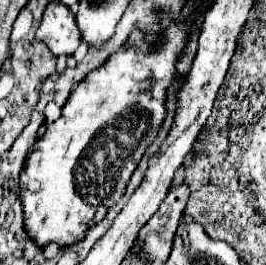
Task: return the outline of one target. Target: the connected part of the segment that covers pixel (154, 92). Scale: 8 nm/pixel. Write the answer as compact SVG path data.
M193 16L185 22L169 22L169 18L165 18L165 26L165 40L157 50L151 50L151 46L145 50L141 38L133 38L133 42L109 58L101 70L93 70L89 78L79 82L63 106L61 118L49 124L47 134L33 146L21 172L19 188L25 232L39 248L49 246L51 242L61 248L81 242L87 228L99 224L107 210L119 202L143 152L153 144L165 118L167 88L175 80L175 64L181 50L185 50L185 34L189 34L189 26L193 26Z

